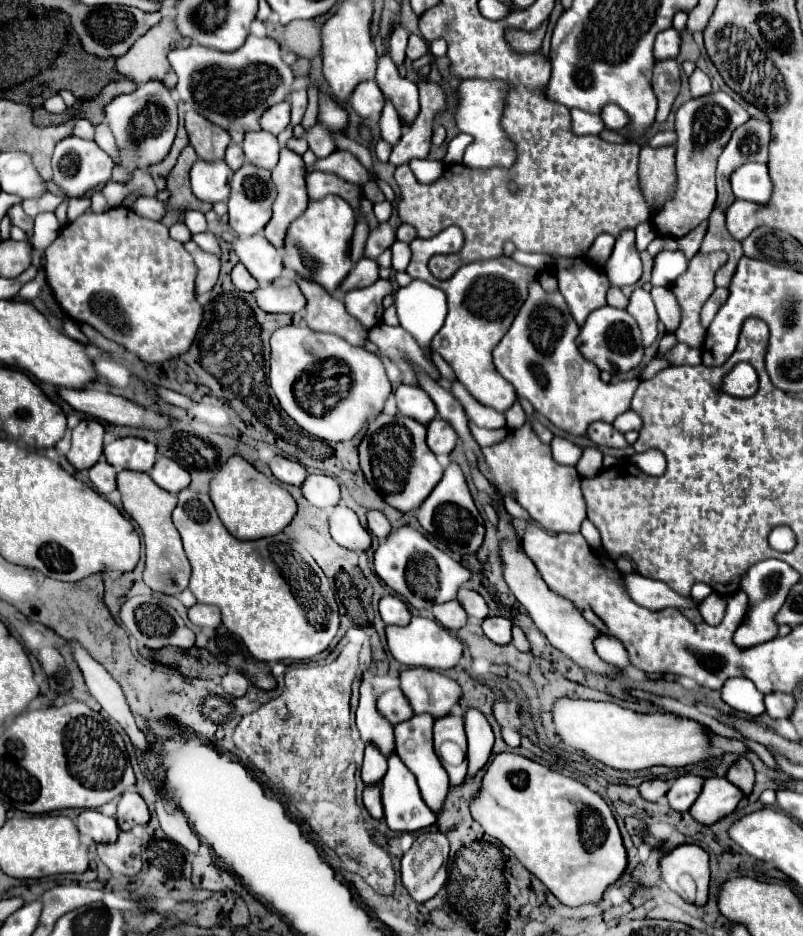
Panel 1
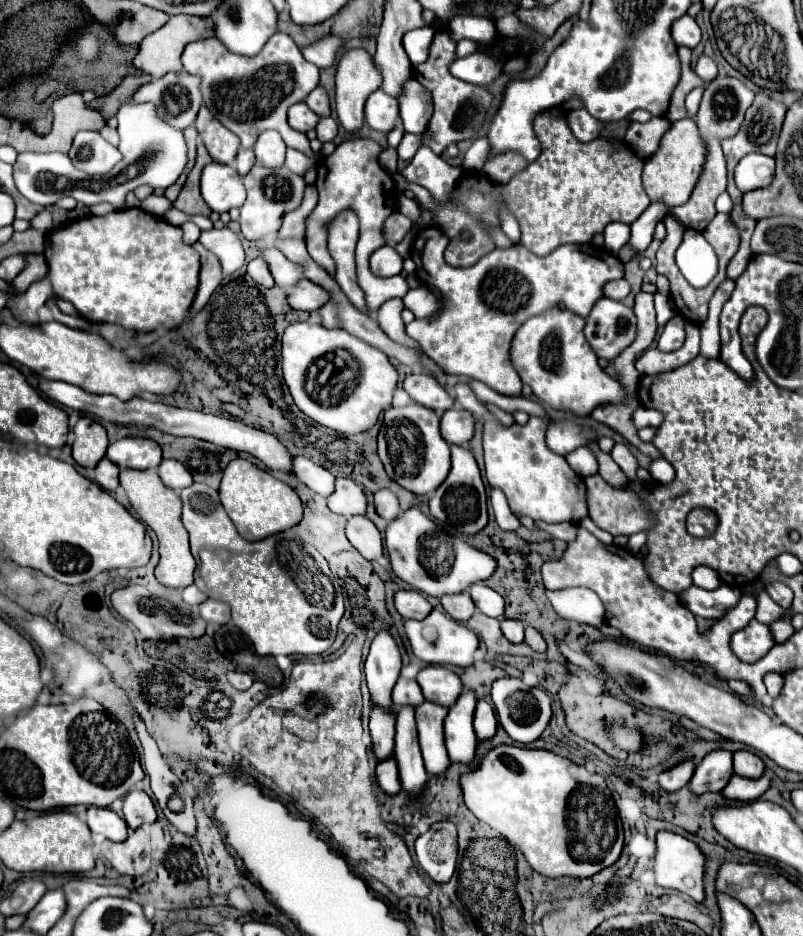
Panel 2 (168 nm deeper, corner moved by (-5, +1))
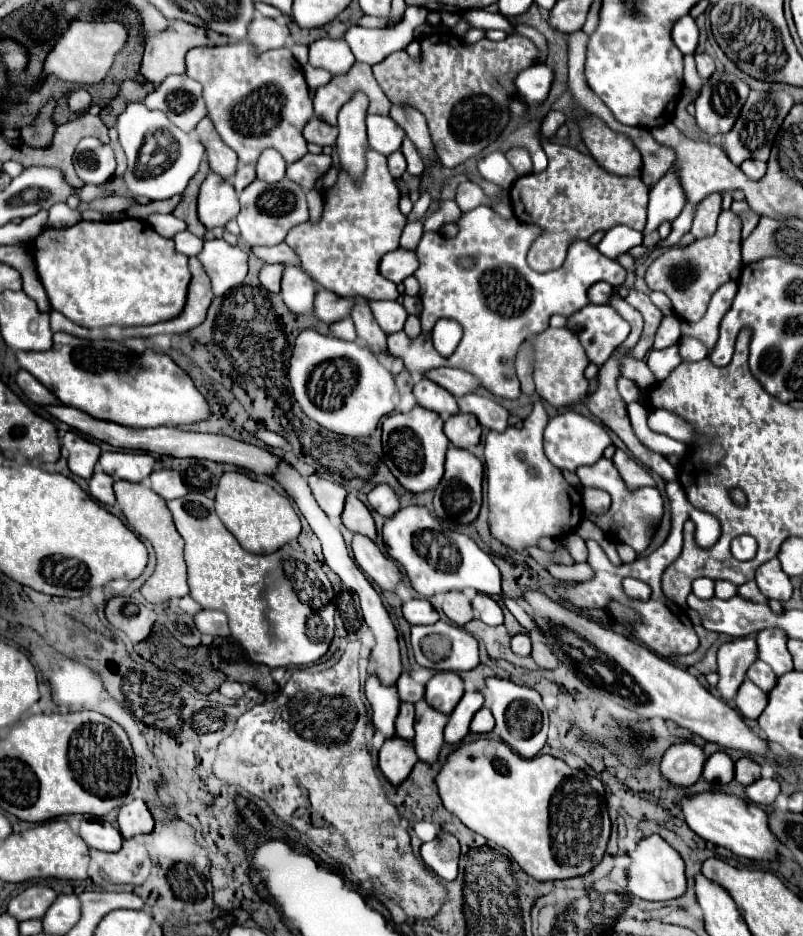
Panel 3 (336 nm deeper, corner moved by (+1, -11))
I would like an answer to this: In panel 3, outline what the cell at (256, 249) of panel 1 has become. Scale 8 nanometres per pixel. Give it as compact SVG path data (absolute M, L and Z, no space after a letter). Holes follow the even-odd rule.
M287 265L283 269L283 283L279 295L293 313L311 313L315 295L313 279L299 267Z

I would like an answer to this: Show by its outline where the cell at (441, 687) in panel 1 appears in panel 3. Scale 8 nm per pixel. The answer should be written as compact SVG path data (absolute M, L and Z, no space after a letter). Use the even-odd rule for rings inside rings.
M451 671L435 673L425 685L425 701L445 715L449 715L455 709L461 697L463 697L463 681L459 679L457 673Z

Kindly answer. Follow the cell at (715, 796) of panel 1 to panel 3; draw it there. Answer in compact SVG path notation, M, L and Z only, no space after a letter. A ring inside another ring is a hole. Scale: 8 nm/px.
M759 779L745 787L745 797L757 805L771 805L779 795L779 783L775 779Z

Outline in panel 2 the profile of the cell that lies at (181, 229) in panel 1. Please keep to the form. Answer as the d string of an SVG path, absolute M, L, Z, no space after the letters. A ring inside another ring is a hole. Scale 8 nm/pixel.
M183 223L181 225L181 229L183 229L183 241L187 243L187 245L193 245L197 239L199 239L199 235L201 235L201 229L195 225L195 223Z

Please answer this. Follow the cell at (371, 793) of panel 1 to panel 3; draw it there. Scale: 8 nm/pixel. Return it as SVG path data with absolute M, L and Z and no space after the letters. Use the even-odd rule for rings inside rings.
M399 737L387 739L379 751L379 769L393 787L409 777L415 763L417 755L413 743Z

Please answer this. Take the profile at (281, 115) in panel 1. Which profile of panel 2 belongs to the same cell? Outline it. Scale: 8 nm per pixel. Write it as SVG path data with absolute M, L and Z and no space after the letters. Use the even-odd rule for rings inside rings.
M297 103L289 109L289 125L297 131L311 131L319 123L319 115L313 113L305 103Z

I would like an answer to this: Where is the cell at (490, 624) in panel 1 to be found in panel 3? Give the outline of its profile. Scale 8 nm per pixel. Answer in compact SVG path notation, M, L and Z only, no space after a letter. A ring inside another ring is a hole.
M519 633L519 635L513 635L511 637L511 651L517 653L517 655L529 655L531 653L531 641L525 633Z

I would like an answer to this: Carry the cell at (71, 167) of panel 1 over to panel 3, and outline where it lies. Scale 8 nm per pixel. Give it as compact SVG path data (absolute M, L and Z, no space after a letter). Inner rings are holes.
M85 137L79 141L75 155L75 173L83 183L101 185L115 175L115 155L109 145L103 145L95 137Z

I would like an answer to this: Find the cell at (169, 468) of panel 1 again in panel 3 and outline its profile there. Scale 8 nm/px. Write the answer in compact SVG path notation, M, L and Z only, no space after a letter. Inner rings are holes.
M173 469L153 471L151 477L149 477L149 485L165 501L171 501L171 499L187 495L187 487L185 487L181 475L177 471L173 471Z

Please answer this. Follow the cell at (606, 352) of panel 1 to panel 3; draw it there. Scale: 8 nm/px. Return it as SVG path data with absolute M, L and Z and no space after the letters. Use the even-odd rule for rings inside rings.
M593 303L571 315L567 329L579 337L589 361L597 367L601 367L629 335L629 323L611 305Z

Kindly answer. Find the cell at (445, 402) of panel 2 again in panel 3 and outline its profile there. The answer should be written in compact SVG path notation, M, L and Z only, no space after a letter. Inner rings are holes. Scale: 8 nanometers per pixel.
M421 379L413 387L413 395L415 395L419 407L431 409L431 411L435 411L439 415L445 413L445 417L449 417L449 415L455 415L459 411L455 397L449 391L445 391L443 387L429 381L429 379Z

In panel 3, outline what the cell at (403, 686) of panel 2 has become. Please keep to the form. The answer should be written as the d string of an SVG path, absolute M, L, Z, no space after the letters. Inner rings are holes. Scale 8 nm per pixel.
M407 673L399 677L397 689L399 689L399 701L403 703L417 703L425 695L425 687L421 683L415 683Z

